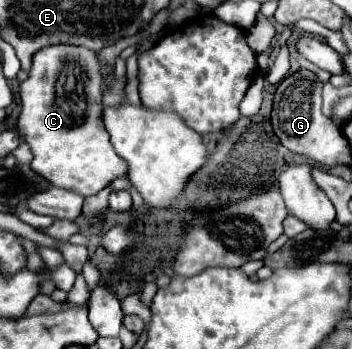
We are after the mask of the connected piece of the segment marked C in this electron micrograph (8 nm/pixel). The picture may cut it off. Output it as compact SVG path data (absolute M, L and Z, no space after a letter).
M49 46L33 56L33 68L29 78L21 82L21 114L17 128L33 152L31 168L35 174L43 176L57 188L73 190L83 198L101 192L115 178L127 174L125 160L117 156L109 142L109 134L101 122L101 94L103 94L103 74L99 72L99 62L95 52L81 46Z

